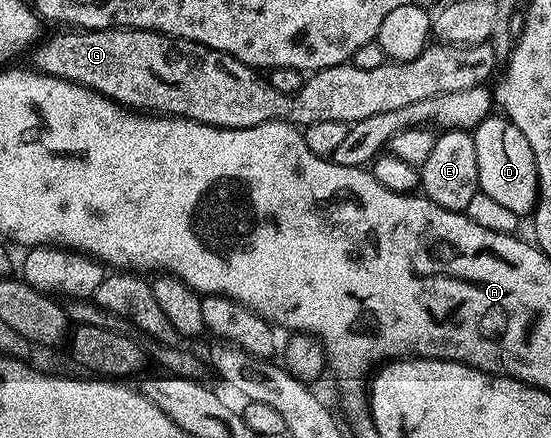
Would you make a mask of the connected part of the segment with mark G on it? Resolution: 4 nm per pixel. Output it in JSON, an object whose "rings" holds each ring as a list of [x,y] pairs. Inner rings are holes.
{"rings":[[[68,29],[65,35],[52,35],[49,39],[41,38],[31,48],[31,55],[31,66],[40,74],[90,87],[107,99],[113,99],[121,107],[135,109],[140,113],[163,113],[168,117],[192,119],[196,123],[205,123],[211,127],[230,129],[246,129],[275,119],[295,123],[301,128],[310,126],[314,121],[342,121],[351,125],[366,117],[374,117],[378,113],[390,113],[390,109],[406,109],[406,105],[414,105],[414,101],[426,101],[430,97],[485,86],[489,82],[487,79],[492,74],[493,76],[497,74],[496,58],[498,58],[498,52],[491,42],[479,43],[473,47],[430,45],[409,63],[389,61],[378,65],[378,69],[360,69],[347,62],[321,71],[313,71],[305,78],[300,91],[289,97],[274,89],[274,85],[257,68],[248,67],[224,51],[210,49],[192,39],[175,39],[173,35],[159,35],[156,31]]]}

